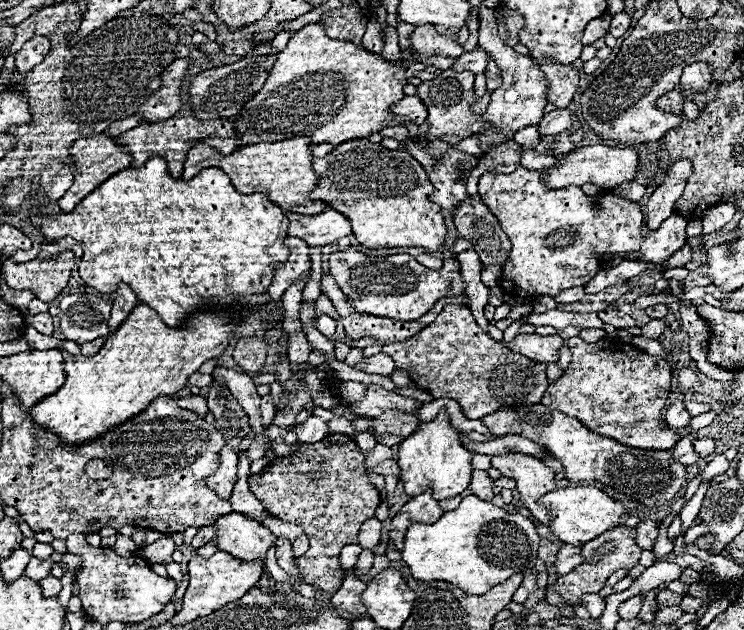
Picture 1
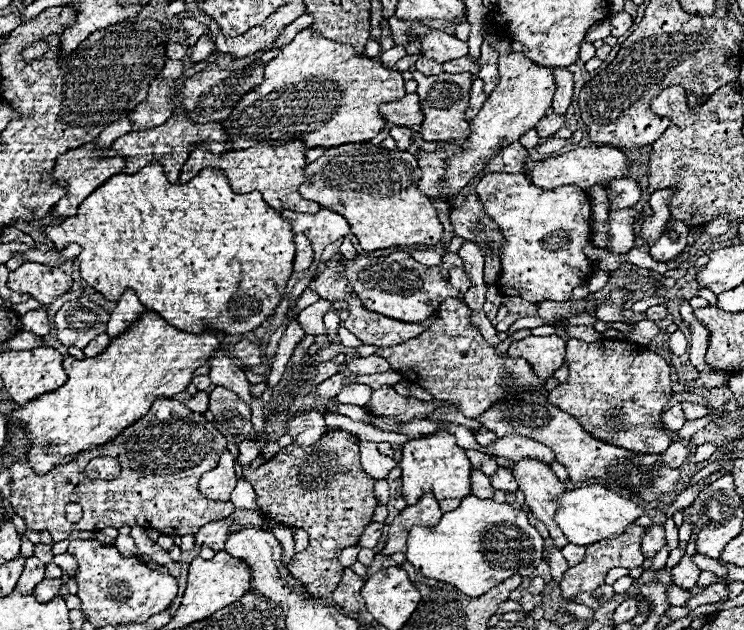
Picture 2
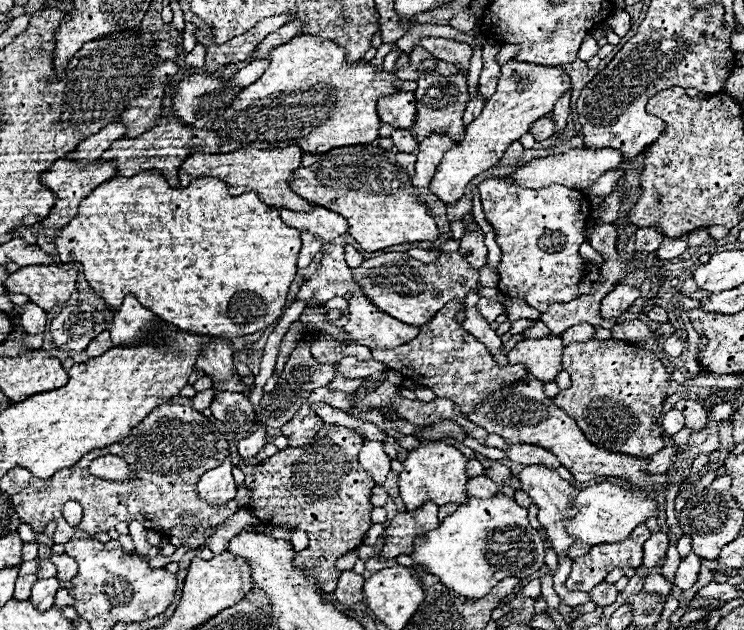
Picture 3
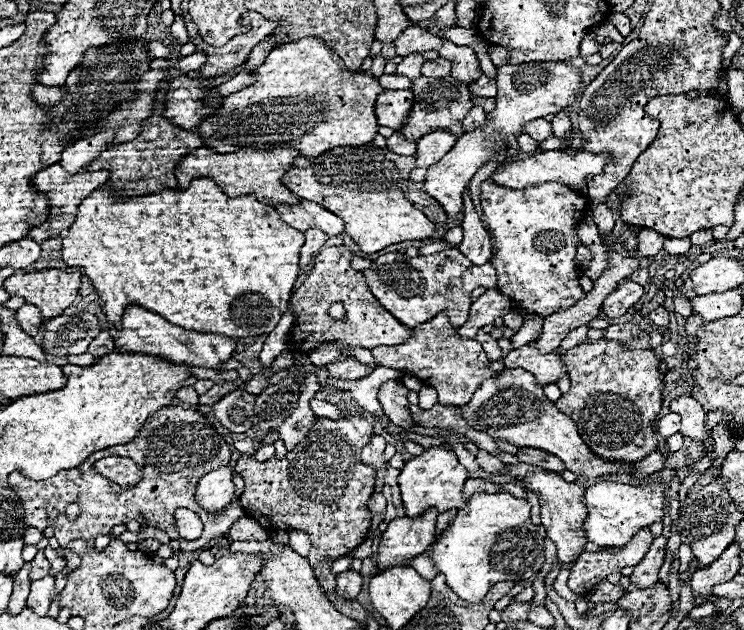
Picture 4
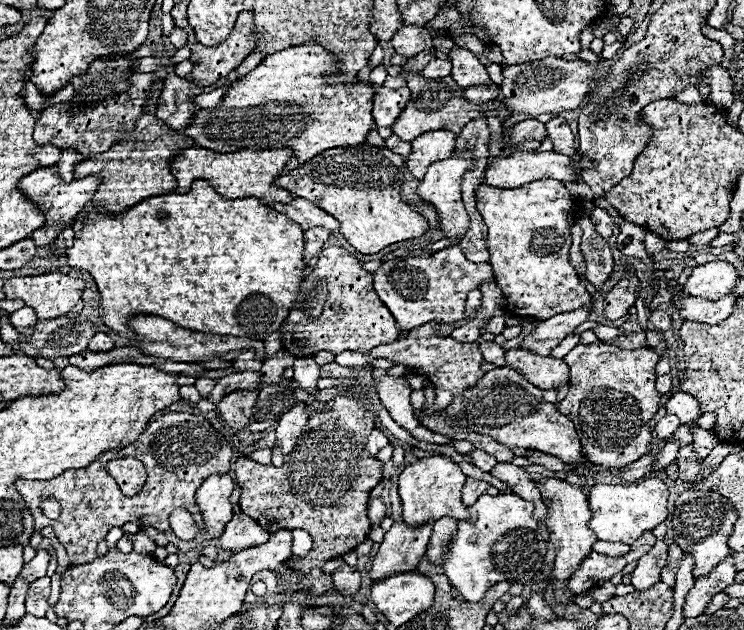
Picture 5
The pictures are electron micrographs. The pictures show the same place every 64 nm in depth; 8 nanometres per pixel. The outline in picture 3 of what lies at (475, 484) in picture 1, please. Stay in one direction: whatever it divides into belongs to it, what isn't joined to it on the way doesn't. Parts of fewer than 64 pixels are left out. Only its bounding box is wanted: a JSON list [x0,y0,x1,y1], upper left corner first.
[466,476,515,499]

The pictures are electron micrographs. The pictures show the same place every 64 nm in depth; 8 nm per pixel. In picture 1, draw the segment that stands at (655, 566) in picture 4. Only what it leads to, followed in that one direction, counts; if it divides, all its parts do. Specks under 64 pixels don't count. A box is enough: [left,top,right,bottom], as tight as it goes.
[636,520,660,550]

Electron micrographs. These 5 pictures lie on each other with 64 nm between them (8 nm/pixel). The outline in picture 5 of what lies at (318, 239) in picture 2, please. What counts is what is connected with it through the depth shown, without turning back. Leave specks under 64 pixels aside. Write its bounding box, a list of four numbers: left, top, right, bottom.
[272,198,338,232]

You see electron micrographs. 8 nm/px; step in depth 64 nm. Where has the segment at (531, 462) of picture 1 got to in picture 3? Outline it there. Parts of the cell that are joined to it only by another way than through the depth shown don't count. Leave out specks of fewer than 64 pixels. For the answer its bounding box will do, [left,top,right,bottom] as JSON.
[518,464,580,556]

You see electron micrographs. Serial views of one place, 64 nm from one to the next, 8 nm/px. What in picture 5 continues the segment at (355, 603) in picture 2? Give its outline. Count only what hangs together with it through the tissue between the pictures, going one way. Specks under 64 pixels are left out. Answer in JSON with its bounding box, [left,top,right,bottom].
[332,564,360,596]

